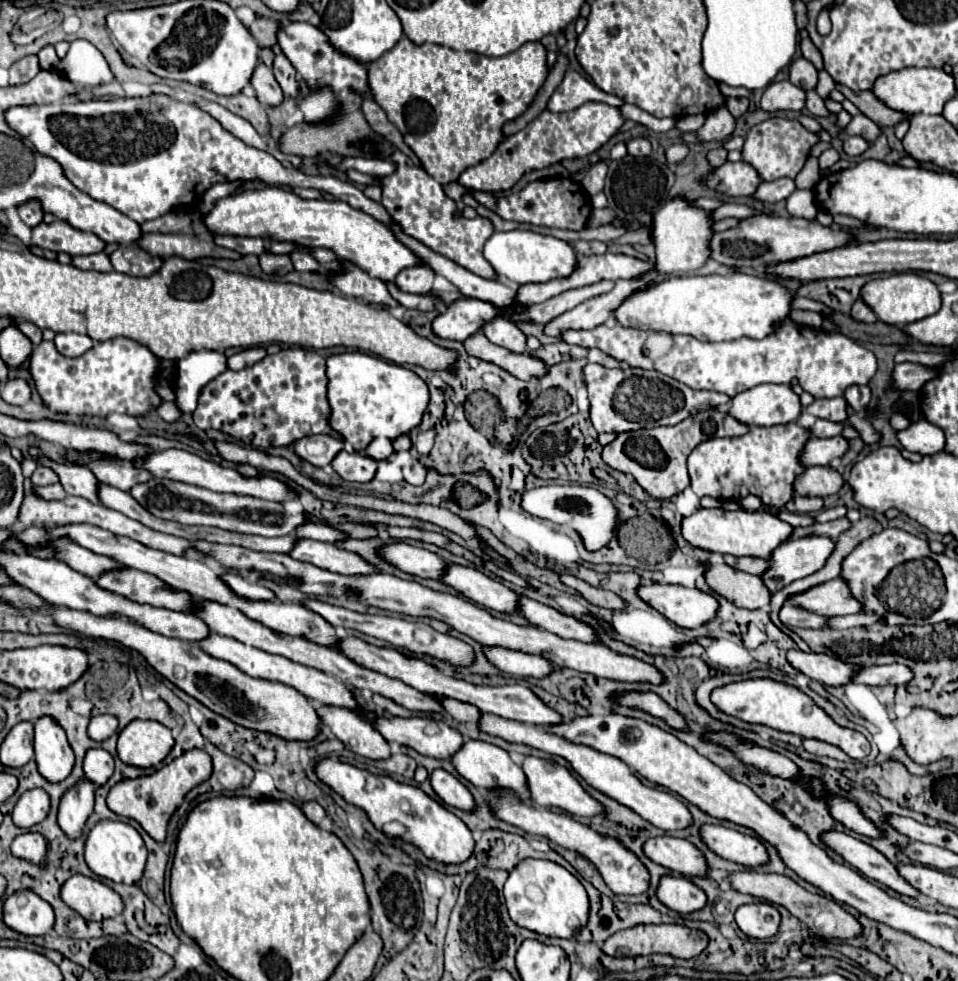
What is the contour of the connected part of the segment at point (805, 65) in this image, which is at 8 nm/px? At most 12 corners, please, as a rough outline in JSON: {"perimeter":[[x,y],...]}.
{"perimeter":[[805,57],[791,63],[791,83],[817,87],[817,69]]}

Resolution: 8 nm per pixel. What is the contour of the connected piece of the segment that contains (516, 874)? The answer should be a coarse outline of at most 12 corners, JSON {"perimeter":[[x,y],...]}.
{"perimeter":[[525,859],[505,905],[519,927],[573,937],[589,897],[565,867]]}

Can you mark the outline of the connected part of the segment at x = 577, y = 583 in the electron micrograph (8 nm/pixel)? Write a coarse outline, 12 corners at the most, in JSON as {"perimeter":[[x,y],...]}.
{"perimeter":[[559,575],[561,583],[573,587],[589,603],[623,609],[625,601],[613,591],[591,587],[573,577]]}

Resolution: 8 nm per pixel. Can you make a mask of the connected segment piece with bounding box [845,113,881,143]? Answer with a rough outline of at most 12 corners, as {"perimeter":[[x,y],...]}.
{"perimeter":[[863,113],[855,115],[845,131],[873,143],[881,127]]}

